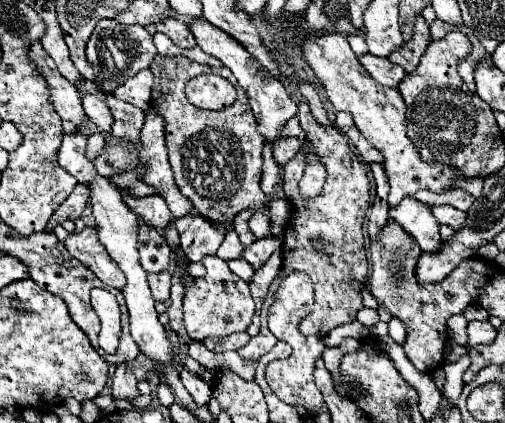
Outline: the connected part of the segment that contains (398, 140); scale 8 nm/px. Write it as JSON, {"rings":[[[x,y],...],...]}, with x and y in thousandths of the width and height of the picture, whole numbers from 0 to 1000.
{"rings":[[[642,80],[642,85],[602,85],[594,90],[598,137],[622,165],[626,189],[642,203],[642,217],[665,260],[685,260],[697,270],[701,293],[725,322],[725,331],[749,350],[760,369],[760,397],[772,426],[772,482],[784,487],[804,459],[824,459],[832,444],[855,454],[879,454],[891,440],[919,444],[923,454],[954,454],[954,426],[919,426],[903,397],[875,388],[840,388],[832,364],[812,340],[804,322],[804,246],[792,217],[756,199],[745,199],[737,180],[721,170],[705,128],[697,123],[685,85],[677,80]]]}

